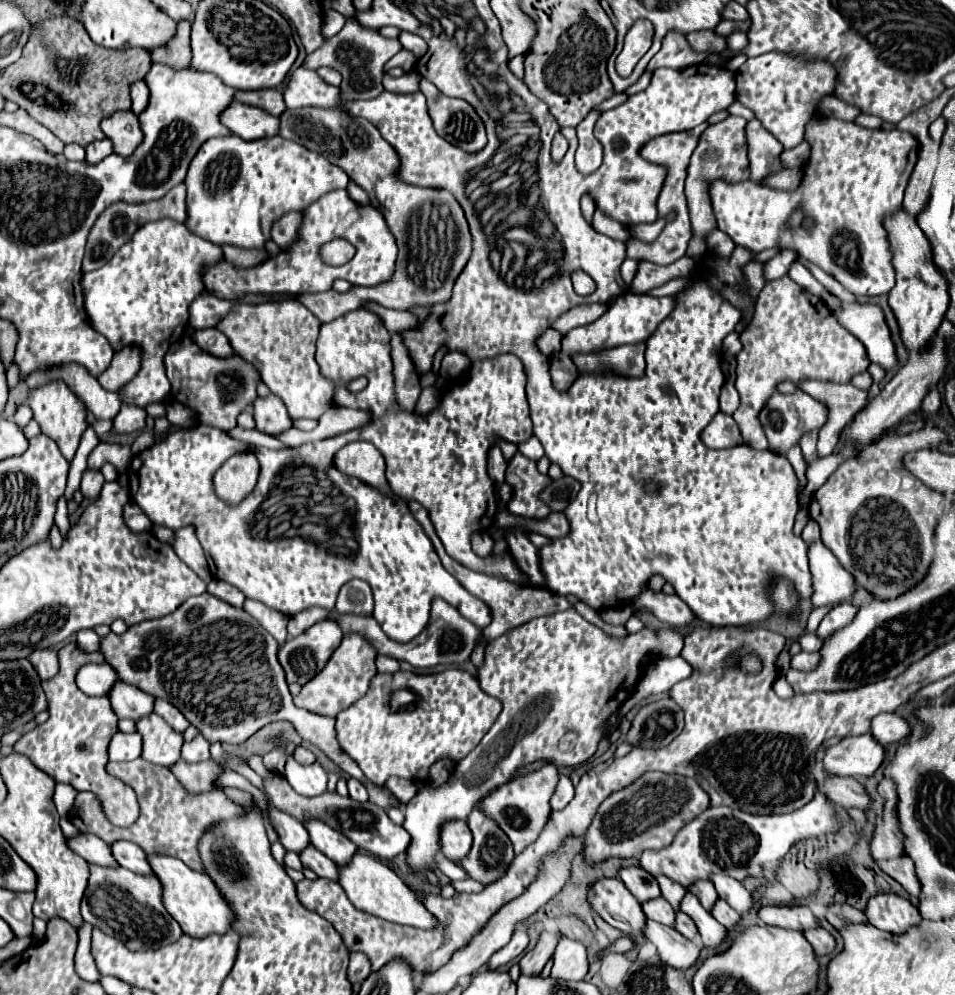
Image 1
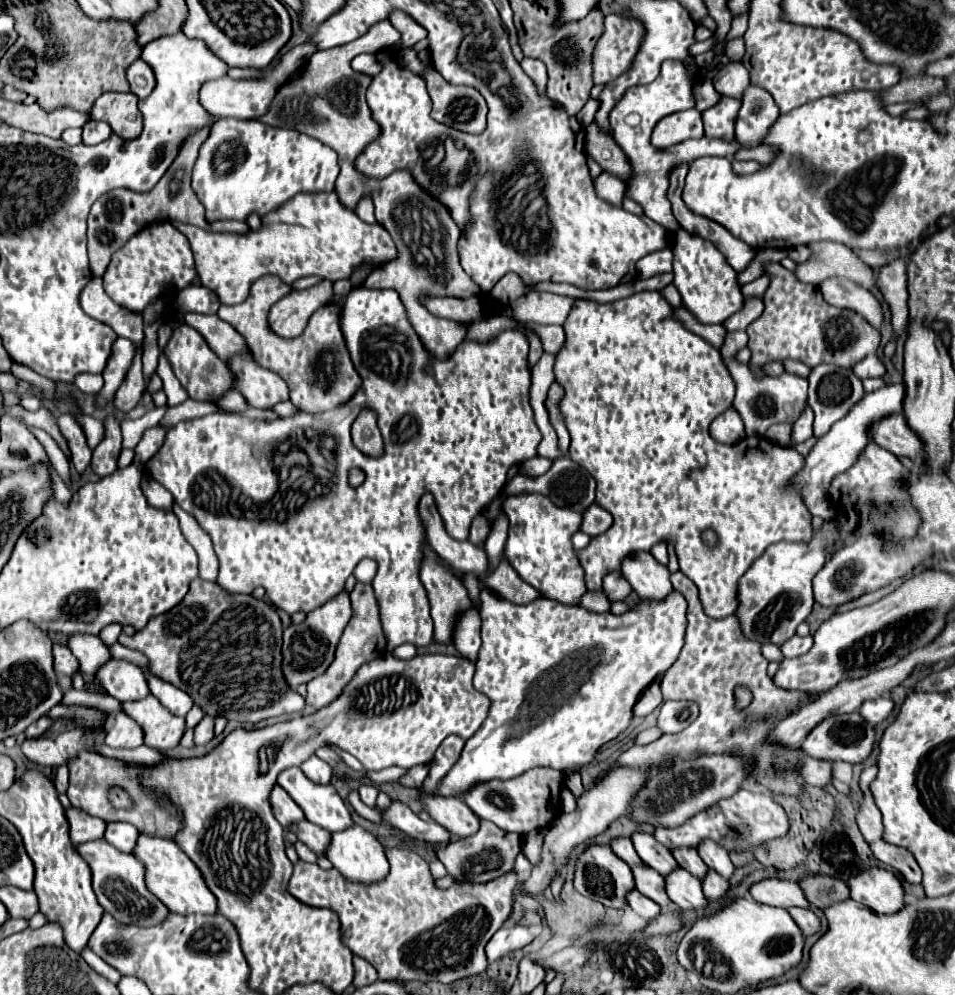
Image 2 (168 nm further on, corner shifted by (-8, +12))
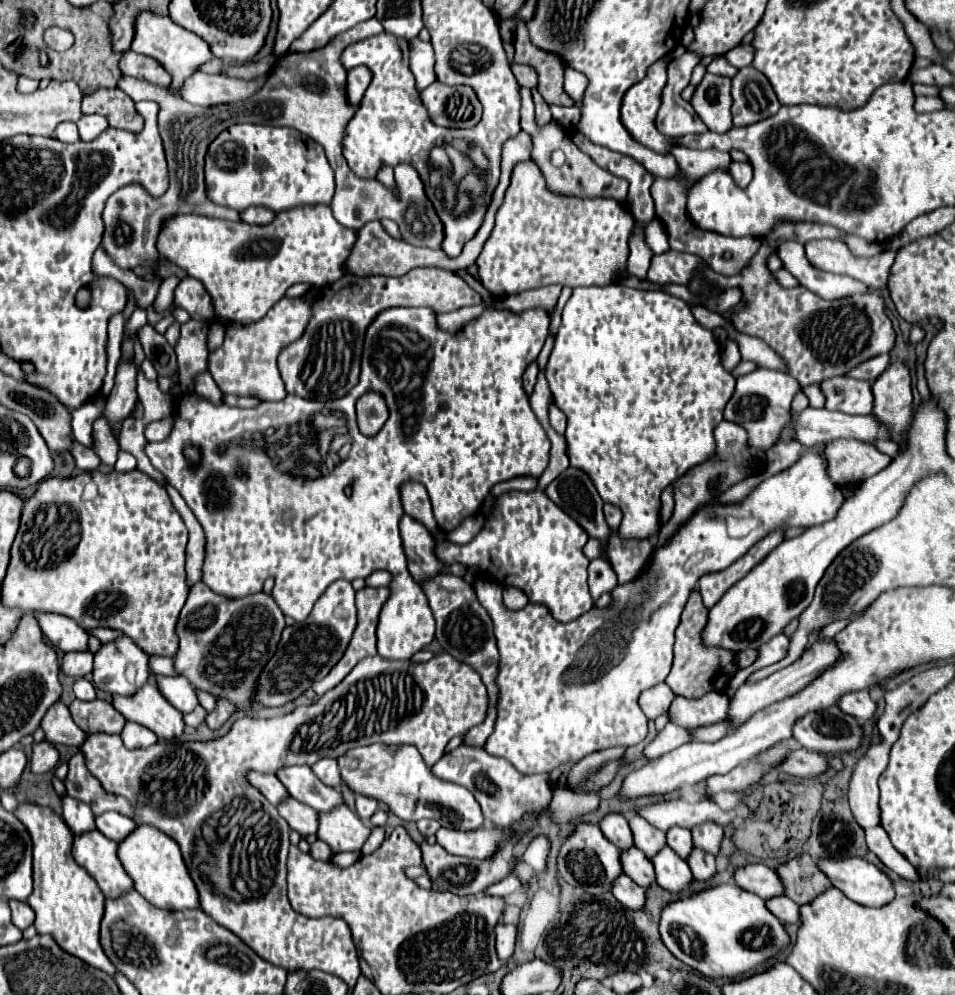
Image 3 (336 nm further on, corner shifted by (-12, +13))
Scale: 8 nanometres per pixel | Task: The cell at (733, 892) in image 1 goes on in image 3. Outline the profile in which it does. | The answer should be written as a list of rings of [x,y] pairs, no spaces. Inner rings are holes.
[[[707,821],[707,825],[697,825],[695,829],[691,829],[693,833],[693,845],[711,853],[711,855],[717,855],[719,851],[719,843],[723,839],[723,829],[719,825],[715,825],[713,821]]]

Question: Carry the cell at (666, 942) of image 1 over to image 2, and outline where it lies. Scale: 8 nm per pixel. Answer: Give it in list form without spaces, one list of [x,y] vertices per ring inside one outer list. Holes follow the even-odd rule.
[[[631,890],[627,894],[627,902],[629,902],[629,908],[633,908],[645,920],[655,920],[661,914],[661,908],[653,900],[649,900],[643,894],[639,894],[637,890]]]

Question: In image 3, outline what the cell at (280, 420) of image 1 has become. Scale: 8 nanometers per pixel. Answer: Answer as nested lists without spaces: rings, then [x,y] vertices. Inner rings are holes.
[[[311,295],[289,299],[283,297],[275,303],[269,313],[255,325],[229,327],[225,331],[225,341],[219,349],[209,353],[207,369],[223,393],[257,397],[263,401],[285,399],[287,391],[277,369],[277,357],[285,343],[299,339],[311,319]]]

